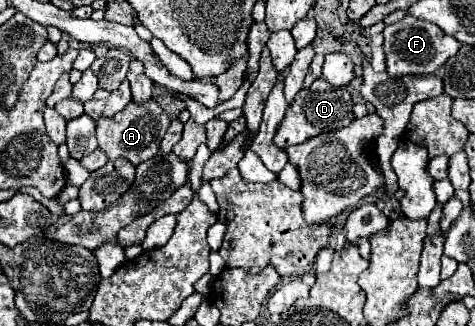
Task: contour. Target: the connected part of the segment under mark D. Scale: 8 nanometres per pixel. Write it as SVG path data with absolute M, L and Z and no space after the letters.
M315 80L313 86L309 90L301 90L297 92L293 104L289 104L285 118L281 120L281 124L277 126L277 134L273 138L273 142L279 148L287 148L293 144L301 144L305 140L309 140L311 136L317 136L325 130L337 130L343 128L345 124L349 124L353 120L353 102L351 96L345 88L333 88L329 82L325 80Z

